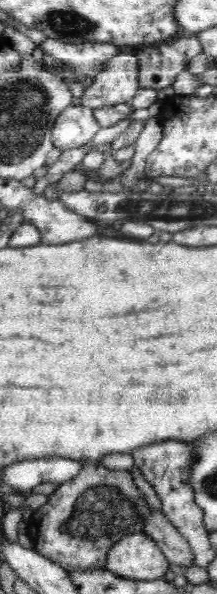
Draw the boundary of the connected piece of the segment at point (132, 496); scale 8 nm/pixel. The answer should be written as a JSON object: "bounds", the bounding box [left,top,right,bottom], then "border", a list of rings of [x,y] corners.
{"bounds":[32,464,148,575],"border":[[[84,464],[82,471],[62,484],[48,501],[34,511],[32,518],[36,519],[36,532],[32,536],[33,549],[43,557],[62,567],[69,575],[72,572],[86,572],[88,567],[107,567],[107,556],[116,543],[126,535],[135,532],[143,533],[140,515],[148,509],[146,500],[140,496],[138,488],[128,470],[110,470],[100,464]]]}

